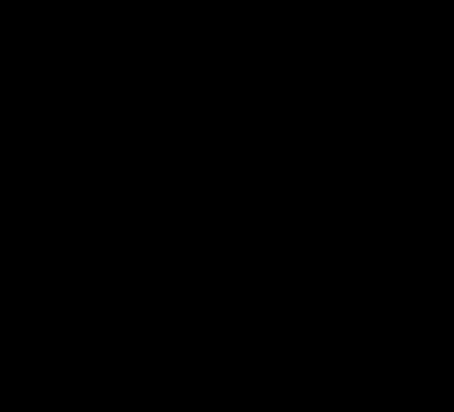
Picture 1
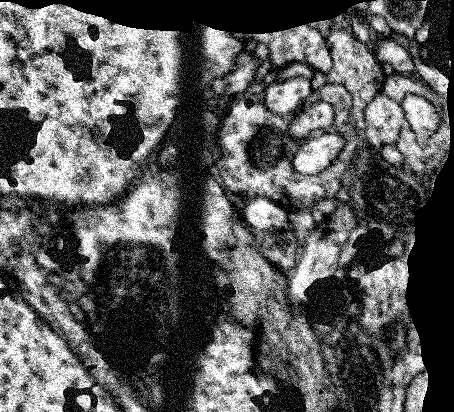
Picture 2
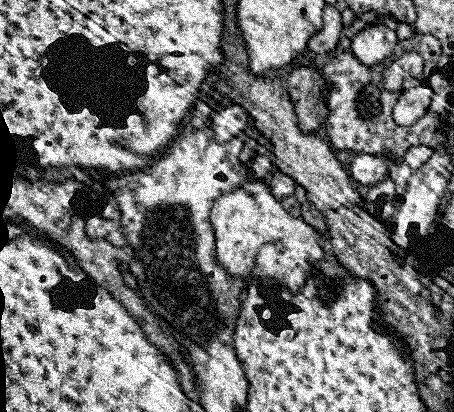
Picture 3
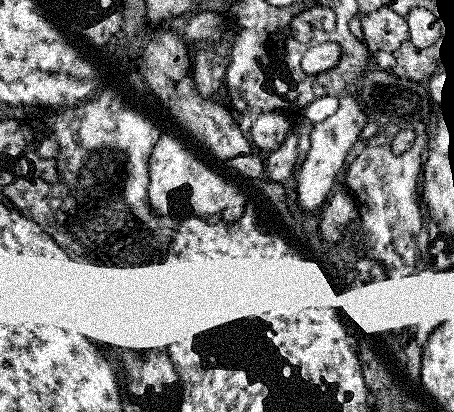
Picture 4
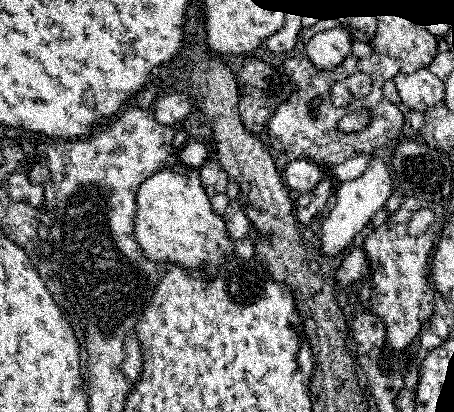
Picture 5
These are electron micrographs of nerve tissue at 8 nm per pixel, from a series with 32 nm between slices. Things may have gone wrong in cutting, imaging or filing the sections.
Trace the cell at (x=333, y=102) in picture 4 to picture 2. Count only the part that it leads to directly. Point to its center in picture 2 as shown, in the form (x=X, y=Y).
(x=323, y=206)

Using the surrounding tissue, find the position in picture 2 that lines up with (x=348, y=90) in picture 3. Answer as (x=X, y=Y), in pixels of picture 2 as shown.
(x=248, y=133)

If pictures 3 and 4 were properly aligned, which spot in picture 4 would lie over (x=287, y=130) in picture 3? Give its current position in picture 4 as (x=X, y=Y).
(x=185, y=96)

